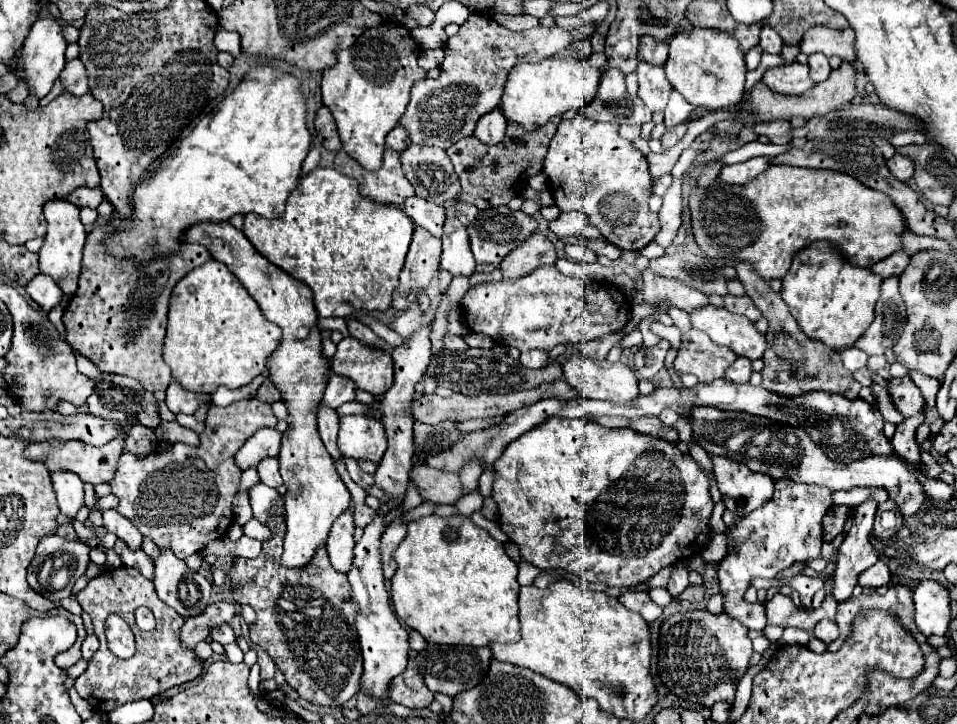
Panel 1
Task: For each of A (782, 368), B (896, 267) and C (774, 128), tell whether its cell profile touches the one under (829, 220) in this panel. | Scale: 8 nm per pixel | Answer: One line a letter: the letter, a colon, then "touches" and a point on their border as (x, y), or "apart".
A: touches (752, 268)
B: touches (885, 257)
C: apart

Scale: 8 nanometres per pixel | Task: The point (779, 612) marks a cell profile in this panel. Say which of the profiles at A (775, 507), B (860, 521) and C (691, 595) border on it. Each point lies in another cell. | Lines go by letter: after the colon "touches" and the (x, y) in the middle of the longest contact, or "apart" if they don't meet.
A: touches (765, 614)
B: touches (834, 598)
C: apart

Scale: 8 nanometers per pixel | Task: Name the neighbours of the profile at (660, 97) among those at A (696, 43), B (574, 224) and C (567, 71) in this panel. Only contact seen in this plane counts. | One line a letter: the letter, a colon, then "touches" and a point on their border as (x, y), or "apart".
A: touches (667, 78)
B: apart
C: apart

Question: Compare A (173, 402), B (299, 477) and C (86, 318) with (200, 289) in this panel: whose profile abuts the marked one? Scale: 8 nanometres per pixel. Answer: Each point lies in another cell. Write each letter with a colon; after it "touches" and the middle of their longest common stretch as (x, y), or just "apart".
A: touches (189, 390)
B: touches (255, 302)
C: touches (167, 313)

